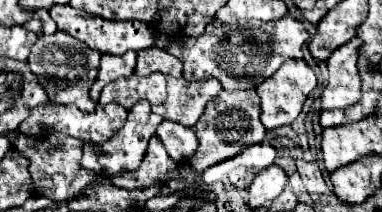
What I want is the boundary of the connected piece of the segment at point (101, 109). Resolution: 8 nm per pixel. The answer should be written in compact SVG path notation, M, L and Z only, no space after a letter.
M43 104L39 108L35 108L31 112L31 116L21 123L19 130L23 134L31 134L31 136L45 136L52 132L63 132L63 134L71 134L75 138L83 138L85 142L95 142L95 144L103 144L105 140L109 140L109 136L119 130L123 126L123 120L127 118L127 110L119 104L97 104L95 112L85 114L75 106L57 106L57 104Z

